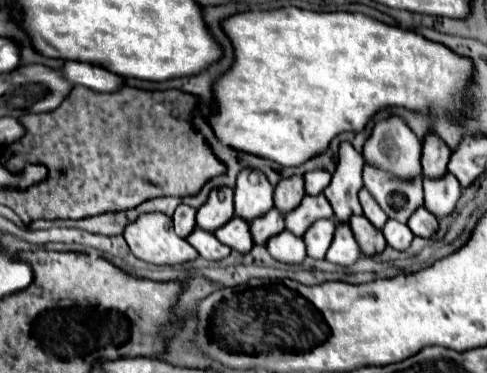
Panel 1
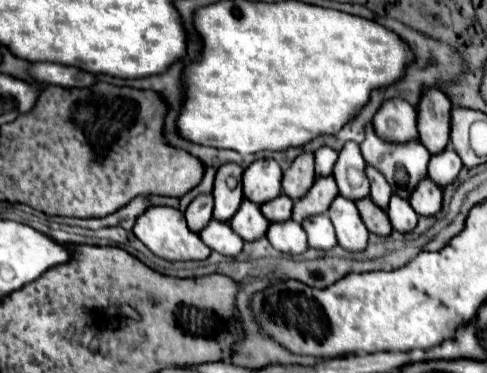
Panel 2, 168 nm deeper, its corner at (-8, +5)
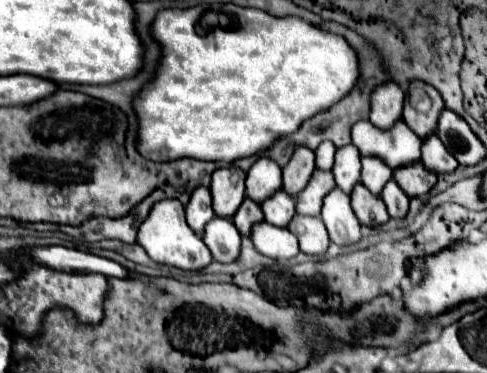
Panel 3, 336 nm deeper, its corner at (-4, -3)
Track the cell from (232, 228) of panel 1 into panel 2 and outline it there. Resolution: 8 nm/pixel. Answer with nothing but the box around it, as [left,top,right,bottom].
[230,200,270,240]

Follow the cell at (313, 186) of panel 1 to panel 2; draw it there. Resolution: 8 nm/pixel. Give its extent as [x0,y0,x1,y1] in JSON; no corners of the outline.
[314,146,338,176]

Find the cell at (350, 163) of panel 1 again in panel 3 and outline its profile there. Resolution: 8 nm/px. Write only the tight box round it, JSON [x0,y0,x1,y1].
[332,144,360,194]

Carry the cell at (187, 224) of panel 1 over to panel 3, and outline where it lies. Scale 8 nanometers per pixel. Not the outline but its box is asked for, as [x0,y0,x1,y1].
[186,188,214,236]

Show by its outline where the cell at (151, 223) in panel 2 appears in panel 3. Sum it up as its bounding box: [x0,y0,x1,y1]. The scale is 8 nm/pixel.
[138,200,212,270]

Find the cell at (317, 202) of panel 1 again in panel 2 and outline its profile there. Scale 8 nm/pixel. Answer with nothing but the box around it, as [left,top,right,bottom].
[292,176,338,222]

